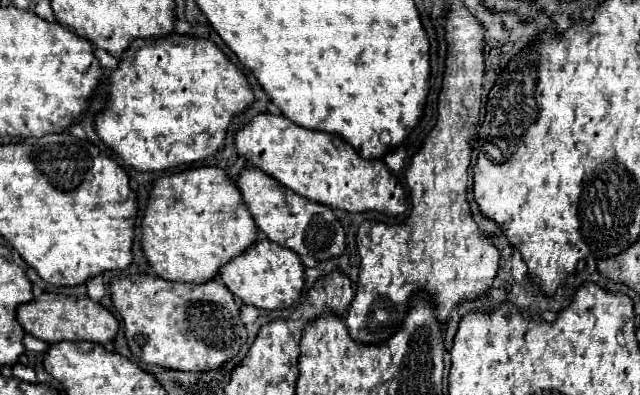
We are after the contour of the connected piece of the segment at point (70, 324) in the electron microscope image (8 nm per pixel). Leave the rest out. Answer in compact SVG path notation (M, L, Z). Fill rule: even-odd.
M44 292L40 298L34 298L16 308L16 320L24 328L26 334L32 334L44 342L60 342L60 340L88 340L106 344L112 342L118 332L118 320L98 302L88 296L68 296L68 294L50 294Z

